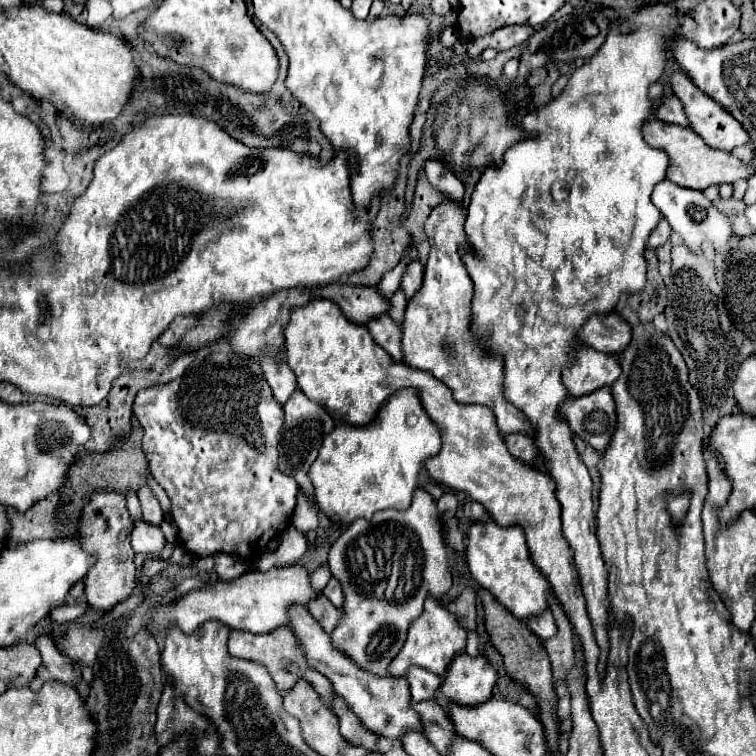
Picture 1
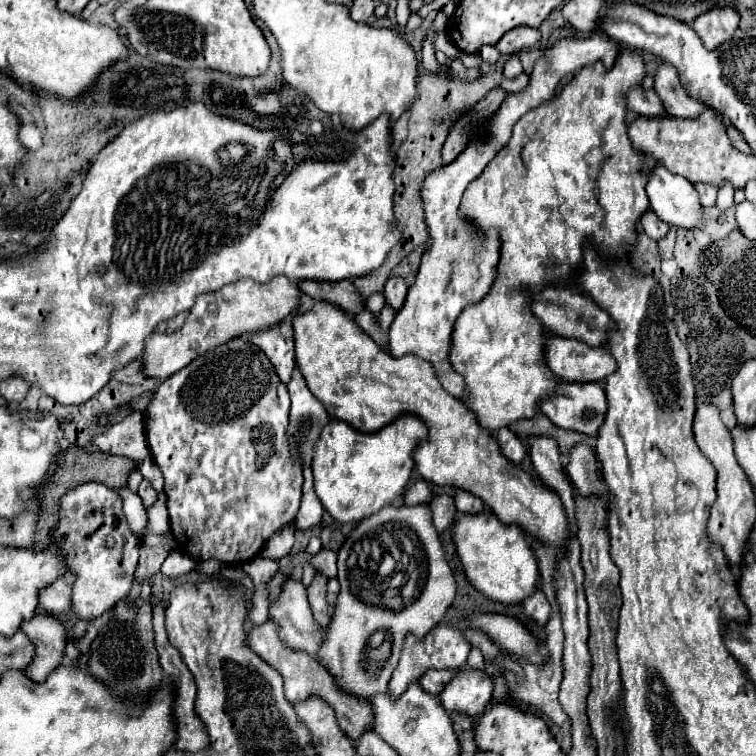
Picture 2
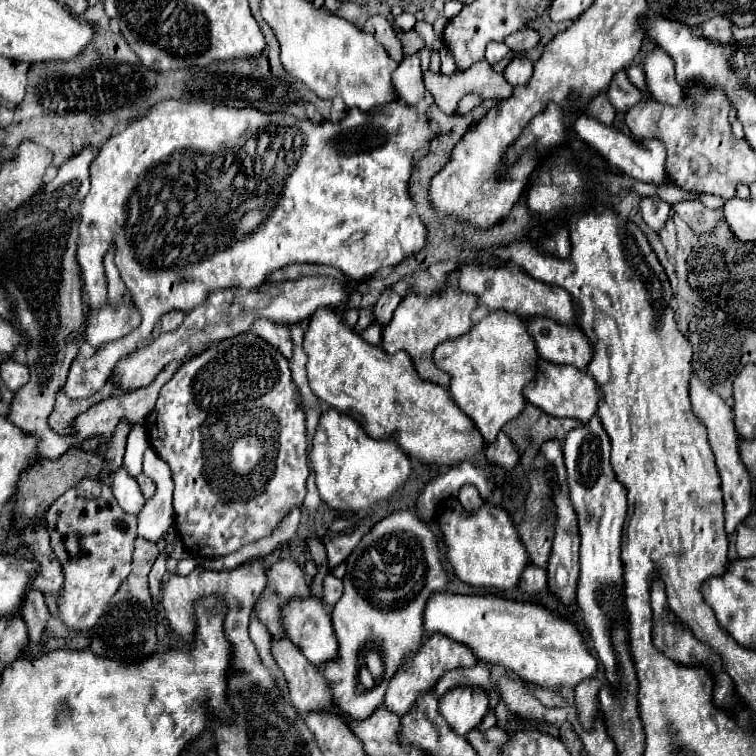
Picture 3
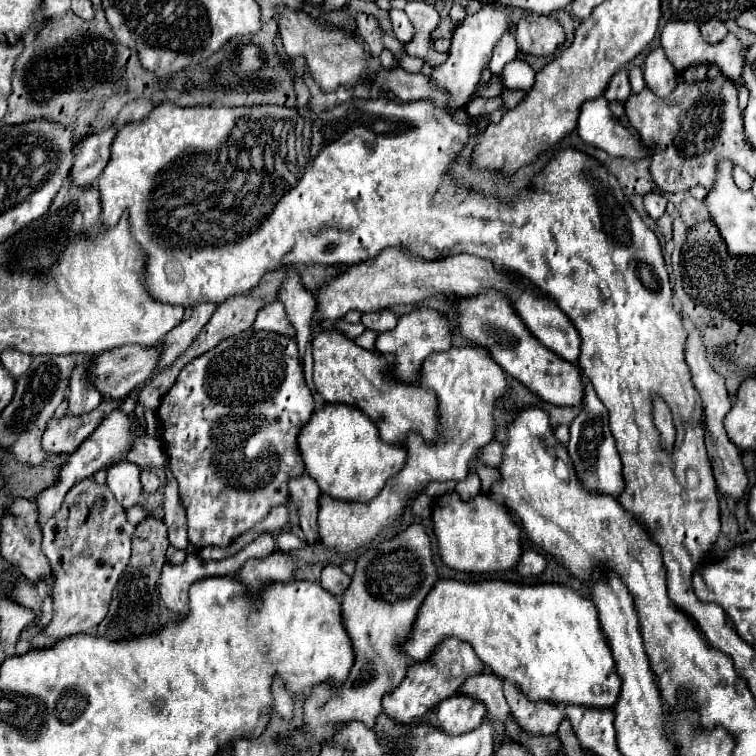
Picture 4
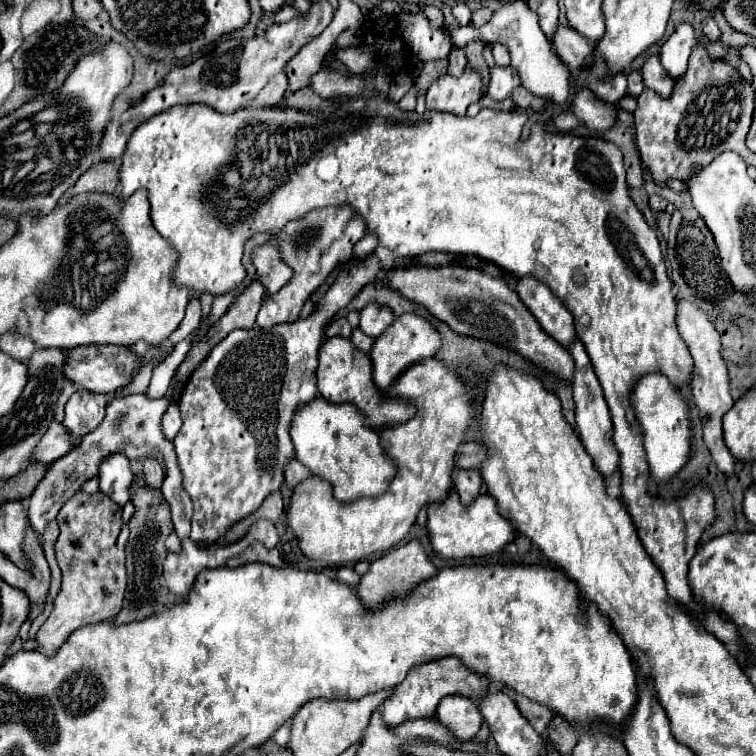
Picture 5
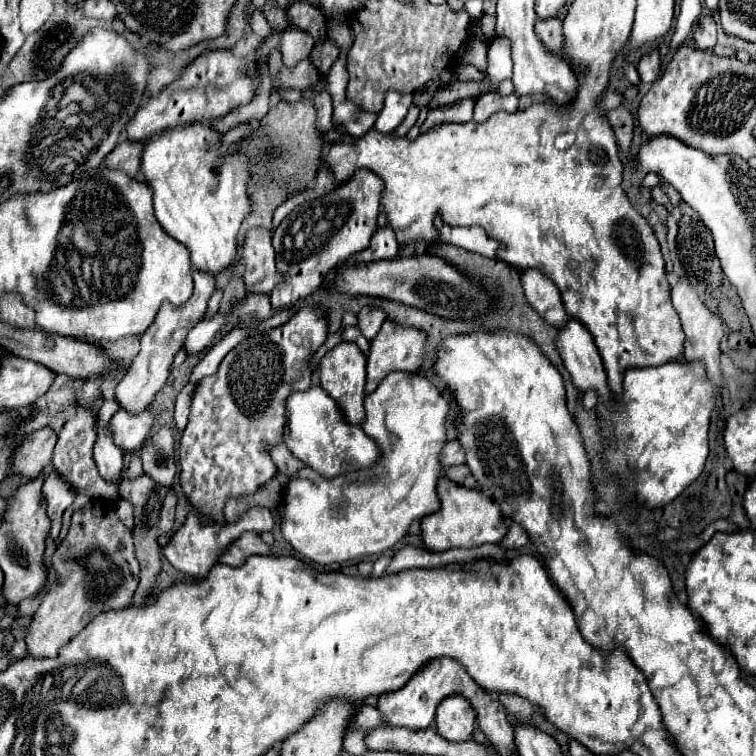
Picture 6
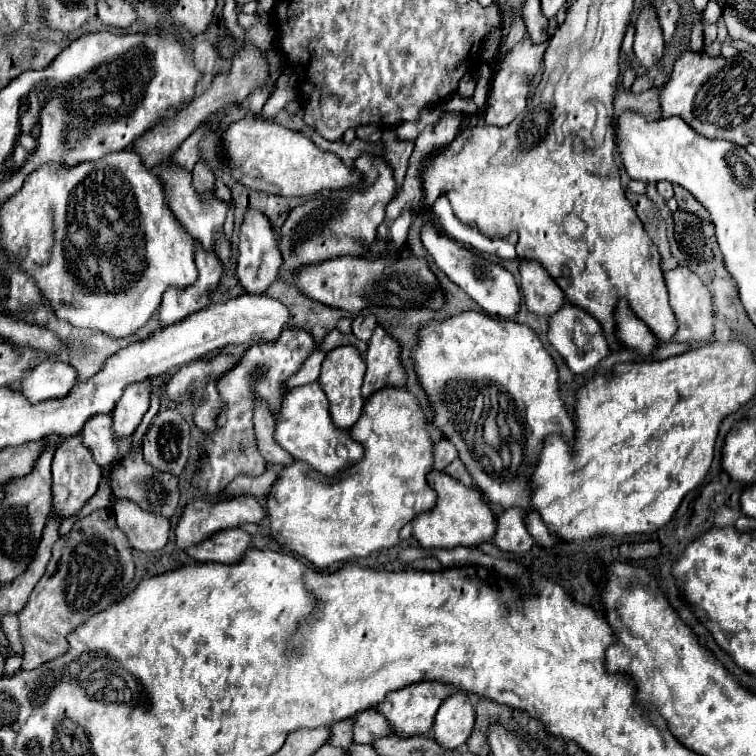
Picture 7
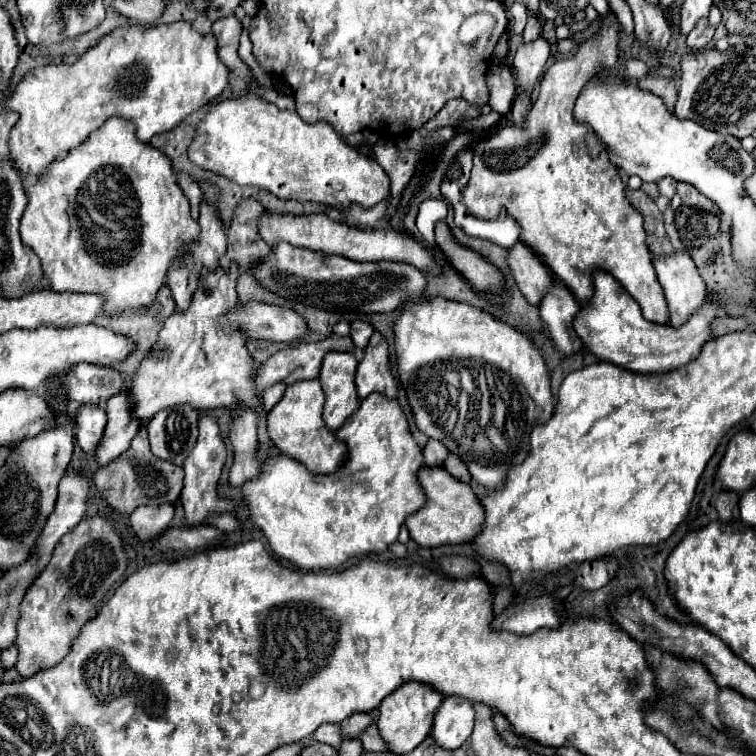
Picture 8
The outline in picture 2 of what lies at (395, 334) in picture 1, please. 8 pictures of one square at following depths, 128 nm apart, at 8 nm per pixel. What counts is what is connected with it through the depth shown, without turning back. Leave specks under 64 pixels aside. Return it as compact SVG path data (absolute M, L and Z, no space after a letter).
M362 310L358 316L354 316L354 320L358 322L358 326L362 326L362 330L364 330L372 340L376 340L378 344L382 344L382 348L388 348L388 344L386 344L386 332L382 332L382 330L378 328L376 318L378 318L378 314L374 314L374 312L370 312L370 310Z

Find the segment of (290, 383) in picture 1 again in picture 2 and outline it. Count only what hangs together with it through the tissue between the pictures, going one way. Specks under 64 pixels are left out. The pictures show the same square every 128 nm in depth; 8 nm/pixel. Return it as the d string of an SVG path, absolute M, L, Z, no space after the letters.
M278 328L254 332L250 336L250 340L268 356L268 360L272 362L280 382L288 384L292 370L296 368L296 364L294 364L294 342L290 338L284 338L278 332Z

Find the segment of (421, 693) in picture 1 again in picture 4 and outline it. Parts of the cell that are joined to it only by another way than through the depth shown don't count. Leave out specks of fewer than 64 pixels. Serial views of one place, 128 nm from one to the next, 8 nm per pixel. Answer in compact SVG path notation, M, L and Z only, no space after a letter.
M488 670L466 678L460 686L460 694L468 694L468 696L484 702L488 716L492 716L498 722L504 722L510 714L508 704L502 694L502 680Z

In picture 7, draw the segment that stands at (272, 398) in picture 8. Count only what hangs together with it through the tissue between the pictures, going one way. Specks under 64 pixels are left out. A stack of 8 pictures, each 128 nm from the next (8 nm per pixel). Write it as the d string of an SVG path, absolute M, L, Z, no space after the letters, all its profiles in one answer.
M314 350L310 354L310 358L304 362L302 370L298 370L298 374L294 374L290 378L290 382L286 382L288 388L294 388L294 386L304 386L304 384L312 384L318 380L318 374L320 374L320 364L324 360L324 352L322 350Z

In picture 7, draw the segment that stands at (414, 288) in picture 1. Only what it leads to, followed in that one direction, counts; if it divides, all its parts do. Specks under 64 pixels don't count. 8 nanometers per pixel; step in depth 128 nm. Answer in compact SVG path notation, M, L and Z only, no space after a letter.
M356 316L352 322L352 332L356 334L356 338L368 342L376 326L378 326L378 322L374 316Z

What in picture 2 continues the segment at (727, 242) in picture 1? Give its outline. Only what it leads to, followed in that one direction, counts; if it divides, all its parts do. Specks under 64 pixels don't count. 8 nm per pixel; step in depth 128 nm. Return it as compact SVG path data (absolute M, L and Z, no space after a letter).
M658 166L646 186L652 210L670 226L694 230L704 222L704 208L696 188L682 176Z

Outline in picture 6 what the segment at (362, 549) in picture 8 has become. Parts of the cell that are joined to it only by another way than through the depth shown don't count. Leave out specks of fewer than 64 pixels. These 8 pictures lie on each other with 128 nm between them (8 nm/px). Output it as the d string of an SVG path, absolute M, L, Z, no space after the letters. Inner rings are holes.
M394 372L364 400L366 420L362 430L382 448L382 460L362 472L344 474L322 482L320 474L304 468L290 478L282 504L282 534L296 552L316 564L342 564L360 556L382 554L408 534L416 518L440 508L436 492L442 478L440 452L446 444L450 402L422 372ZM360 478L370 478L360 484ZM342 482L352 482L344 484Z

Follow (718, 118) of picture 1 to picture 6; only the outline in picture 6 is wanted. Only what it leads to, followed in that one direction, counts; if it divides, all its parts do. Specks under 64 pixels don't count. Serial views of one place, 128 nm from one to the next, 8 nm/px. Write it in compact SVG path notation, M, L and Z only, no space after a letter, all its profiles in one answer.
M658 50L644 56L638 62L638 74L640 74L644 84L652 84L658 80L658 76L660 76L660 54L658 54Z

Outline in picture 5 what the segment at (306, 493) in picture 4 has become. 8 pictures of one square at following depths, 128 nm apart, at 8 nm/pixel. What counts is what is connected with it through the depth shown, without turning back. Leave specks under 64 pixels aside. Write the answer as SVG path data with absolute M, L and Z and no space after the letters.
M296 458L292 462L288 462L288 466L284 468L284 476L286 476L286 486L288 488L296 488L300 482L304 482L306 478L310 478L310 470L306 470L306 466L302 466Z

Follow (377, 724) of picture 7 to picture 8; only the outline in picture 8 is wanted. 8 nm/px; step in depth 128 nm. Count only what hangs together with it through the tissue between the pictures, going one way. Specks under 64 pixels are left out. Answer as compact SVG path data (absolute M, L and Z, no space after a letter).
M358 712L358 714L352 714L350 718L346 718L346 722L340 724L342 728L342 736L346 740L350 738L360 738L360 734L376 722L376 712Z

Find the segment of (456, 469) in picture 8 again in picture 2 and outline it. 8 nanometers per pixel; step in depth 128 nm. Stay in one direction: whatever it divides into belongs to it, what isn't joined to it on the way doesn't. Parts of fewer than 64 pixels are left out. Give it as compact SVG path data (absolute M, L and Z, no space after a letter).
M456 490L454 500L456 500L458 512L462 512L462 514L480 514L480 512L484 512L484 502L480 498L472 496L466 490Z

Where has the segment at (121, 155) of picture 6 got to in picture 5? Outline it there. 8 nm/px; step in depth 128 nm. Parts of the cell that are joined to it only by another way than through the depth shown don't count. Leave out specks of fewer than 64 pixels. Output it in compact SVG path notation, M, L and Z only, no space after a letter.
M96 162L78 178L78 182L62 196L60 202L70 202L74 196L84 192L114 194L116 188L118 188L118 162Z

